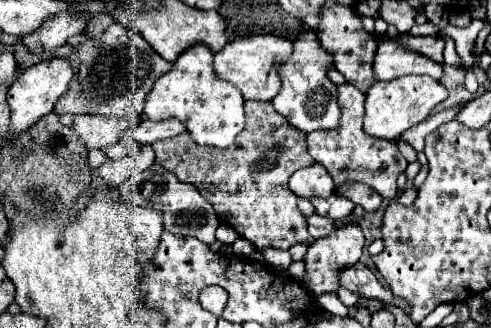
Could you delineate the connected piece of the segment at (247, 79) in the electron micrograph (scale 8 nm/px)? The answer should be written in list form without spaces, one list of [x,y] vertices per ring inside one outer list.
[[[251,35],[251,37],[241,37],[225,45],[217,55],[213,69],[219,79],[233,83],[245,101],[255,99],[255,101],[273,101],[273,97],[281,89],[281,77],[279,77],[279,65],[289,61],[293,53],[291,41],[277,37],[277,35]]]

